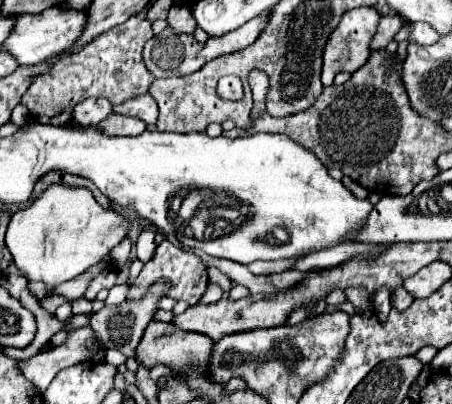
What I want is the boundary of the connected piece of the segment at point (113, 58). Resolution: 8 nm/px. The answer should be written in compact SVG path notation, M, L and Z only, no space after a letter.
M132 16L126 24L120 24L104 32L100 38L88 42L80 52L72 52L58 58L58 62L54 62L44 76L38 76L30 84L20 104L28 108L34 122L66 126L72 122L74 106L90 96L104 96L114 106L118 106L134 96L148 94L150 84L156 78L148 72L144 64L142 48L152 36L152 26L138 24L138 16Z

